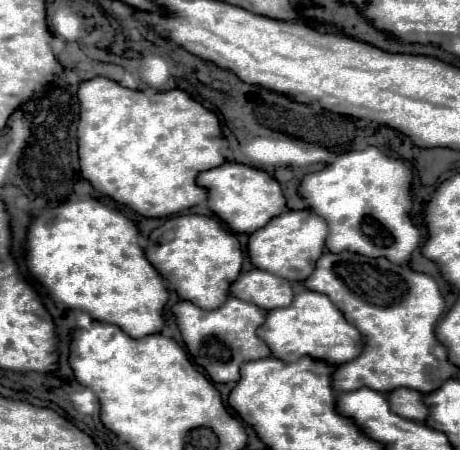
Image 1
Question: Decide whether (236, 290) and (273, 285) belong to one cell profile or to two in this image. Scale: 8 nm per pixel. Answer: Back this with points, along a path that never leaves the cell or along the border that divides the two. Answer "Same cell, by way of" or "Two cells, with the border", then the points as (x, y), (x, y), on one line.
Same cell, by way of (247, 291), (256, 296)

